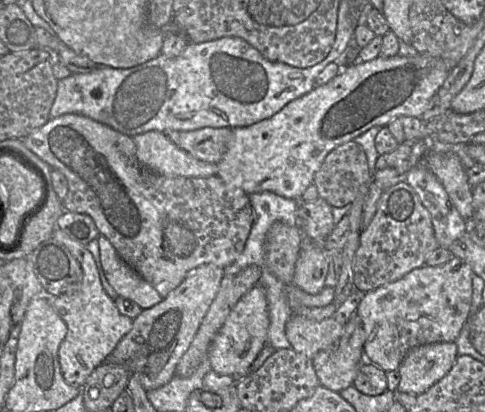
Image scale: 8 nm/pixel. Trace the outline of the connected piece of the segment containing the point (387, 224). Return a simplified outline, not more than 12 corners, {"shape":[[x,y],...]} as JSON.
{"shape":[[406,181],[382,192],[353,262],[362,293],[423,267],[438,247]]}

